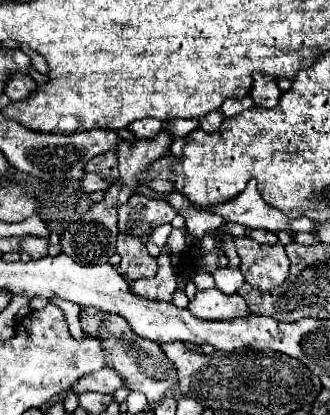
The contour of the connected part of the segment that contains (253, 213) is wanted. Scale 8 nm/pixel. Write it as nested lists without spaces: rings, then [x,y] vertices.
[[[251,181],[245,191],[241,195],[237,195],[235,199],[231,199],[229,203],[217,205],[217,207],[205,207],[211,213],[219,213],[221,217],[225,217],[227,221],[235,221],[243,227],[253,227],[253,229],[267,229],[267,231],[285,231],[291,237],[295,237],[295,233],[289,227],[289,219],[285,219],[285,215],[281,211],[277,211],[275,207],[267,205],[257,187],[255,181]]]

